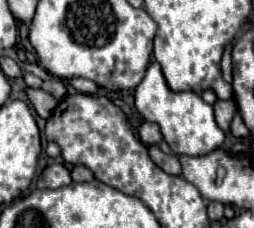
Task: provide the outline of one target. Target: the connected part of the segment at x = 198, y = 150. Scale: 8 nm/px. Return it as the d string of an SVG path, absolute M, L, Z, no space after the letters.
M156 61L149 64L142 83L134 91L134 97L136 97L136 109L140 111L140 115L146 121L158 123L164 141L170 145L170 149L176 155L202 157L204 153L212 153L224 143L224 131L214 121L212 105L208 105L194 91L182 91L182 93L170 91L160 71L160 65Z

